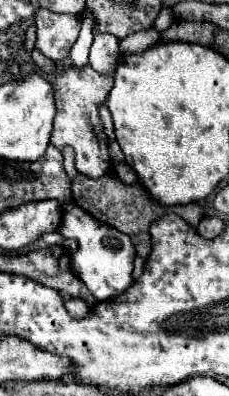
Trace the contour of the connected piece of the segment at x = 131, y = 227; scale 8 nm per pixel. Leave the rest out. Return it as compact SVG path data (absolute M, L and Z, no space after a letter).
M77 173L73 179L73 201L83 207L87 213L91 213L97 221L107 223L115 229L119 229L121 233L127 233L137 249L137 255L141 259L149 257L151 251L151 235L149 235L149 227L155 219L163 217L165 213L175 213L181 215L193 229L197 229L199 221L205 217L205 209L199 203L187 203L187 205L173 205L173 207L165 207L159 205L155 201L149 199L149 195L145 193L145 189L139 183L133 185L125 185L123 181L119 181L117 177L111 175L103 175L99 179L91 179L83 173Z

